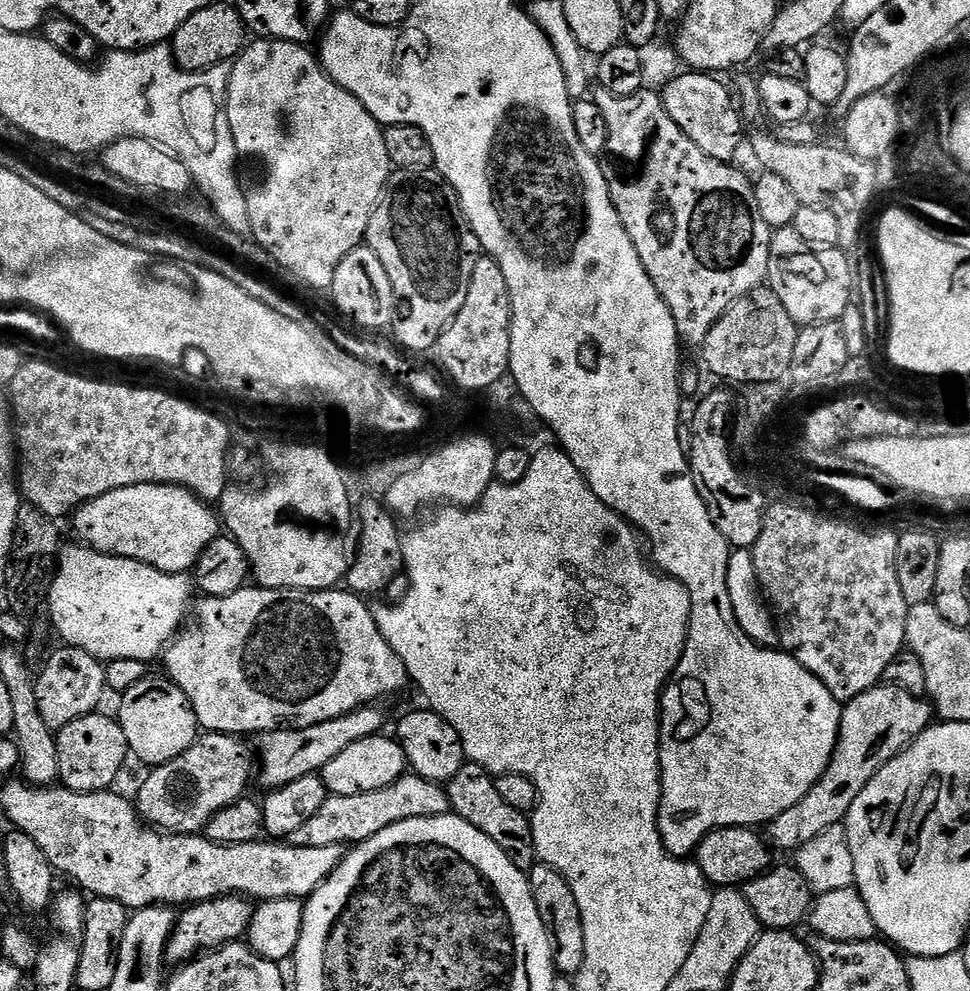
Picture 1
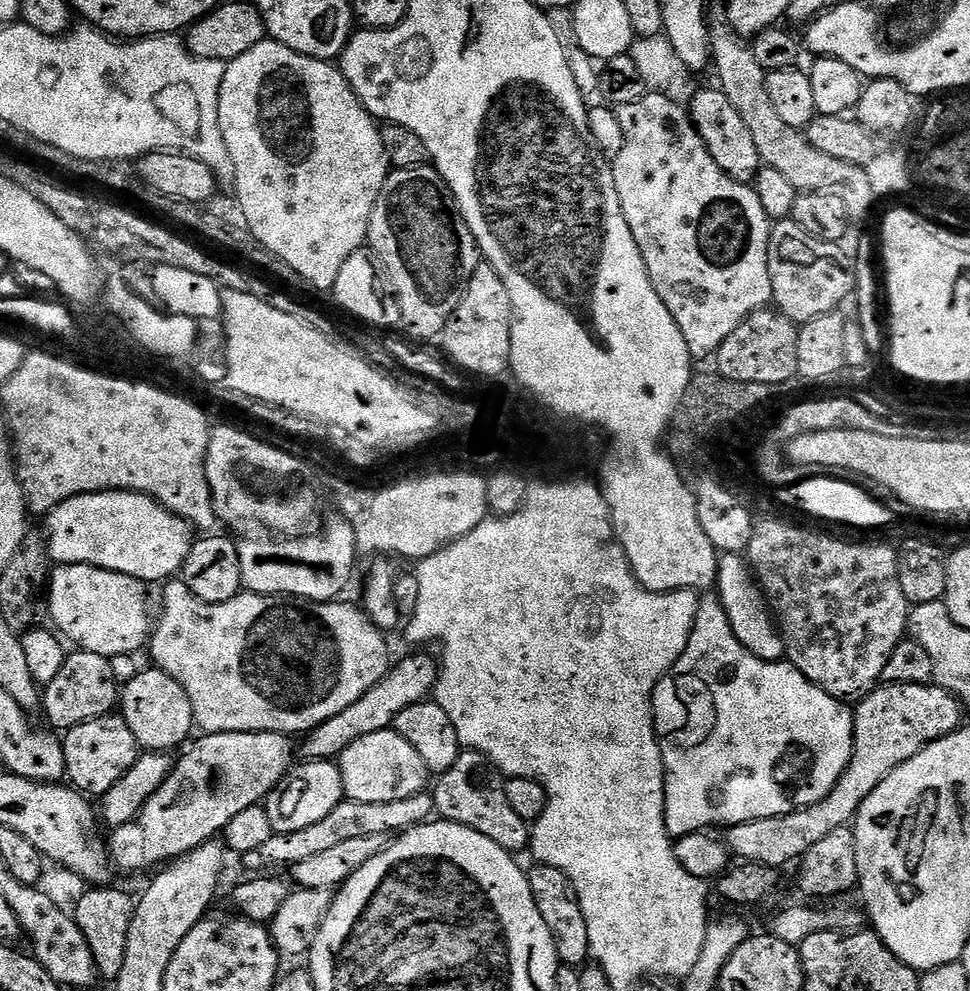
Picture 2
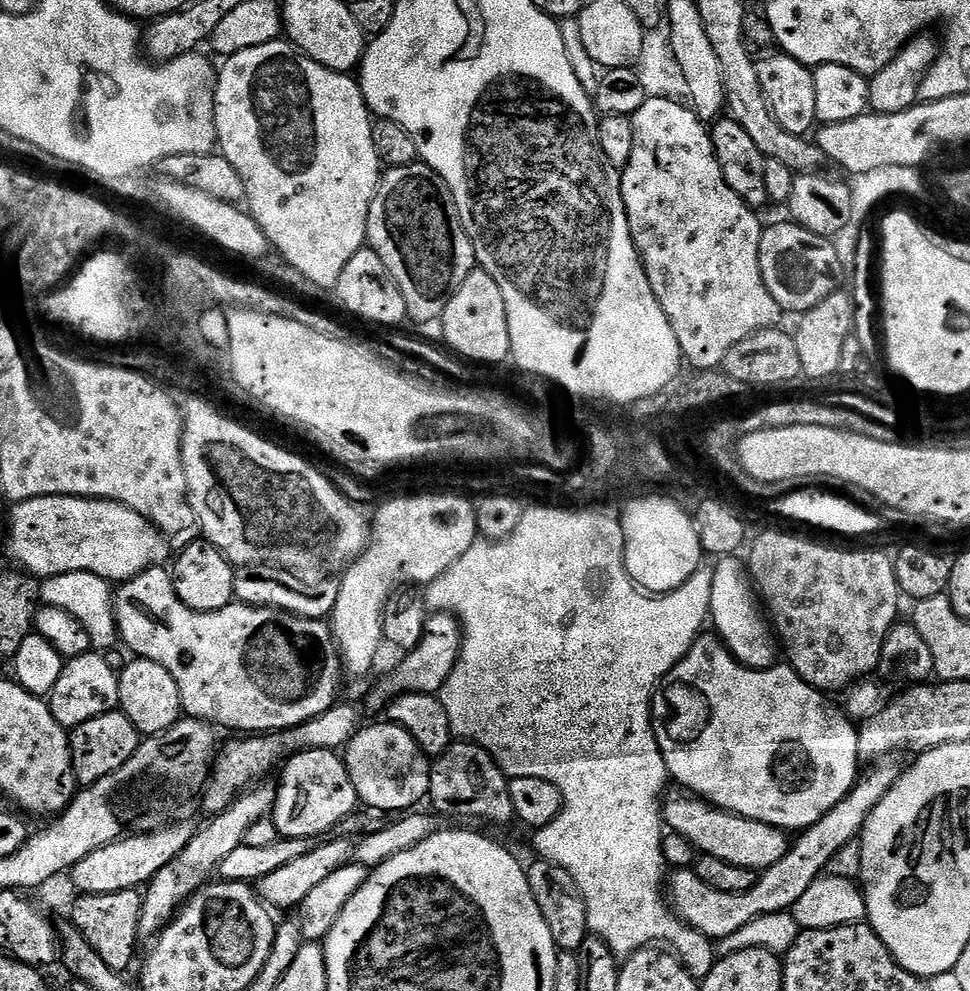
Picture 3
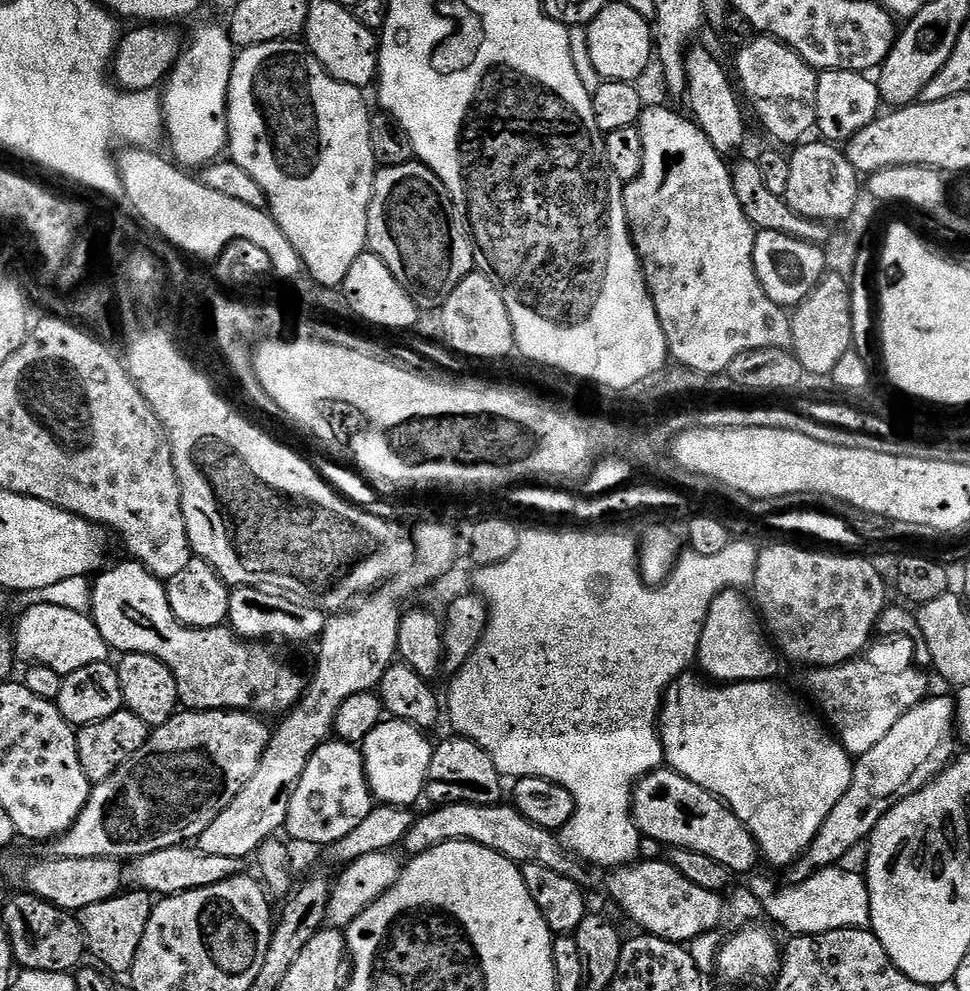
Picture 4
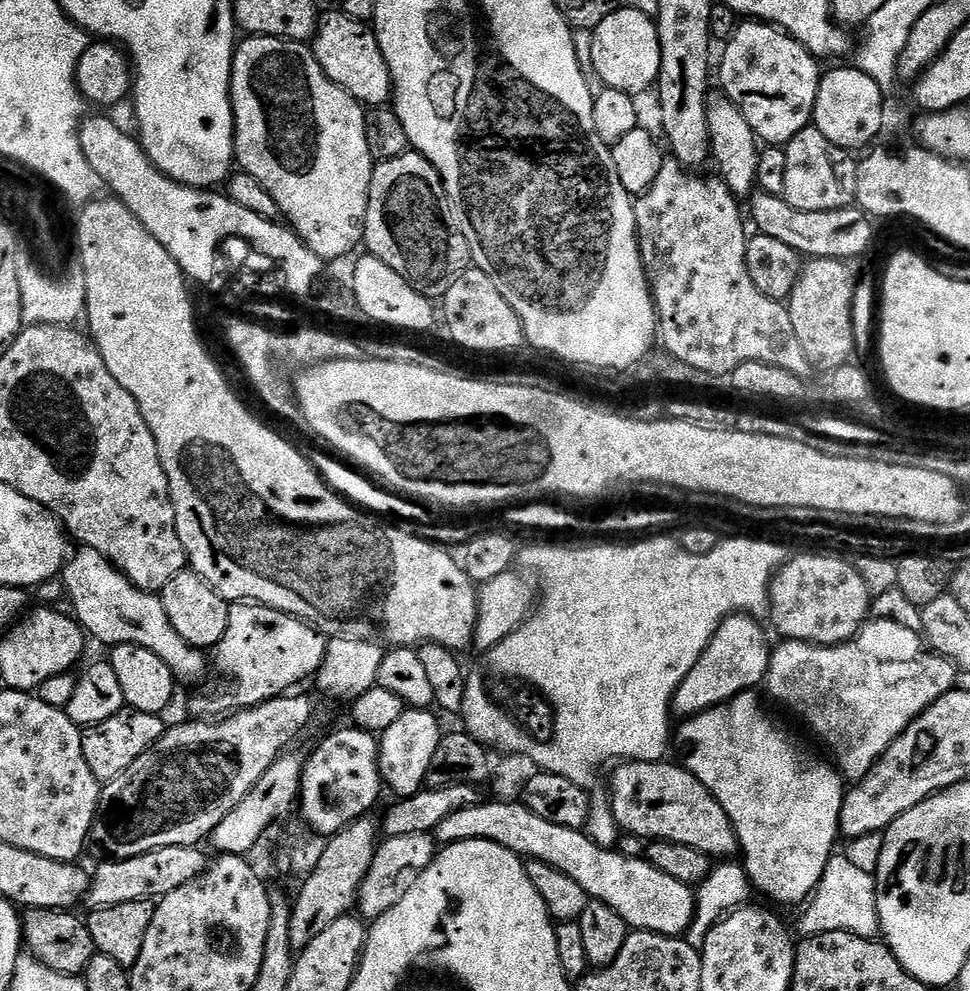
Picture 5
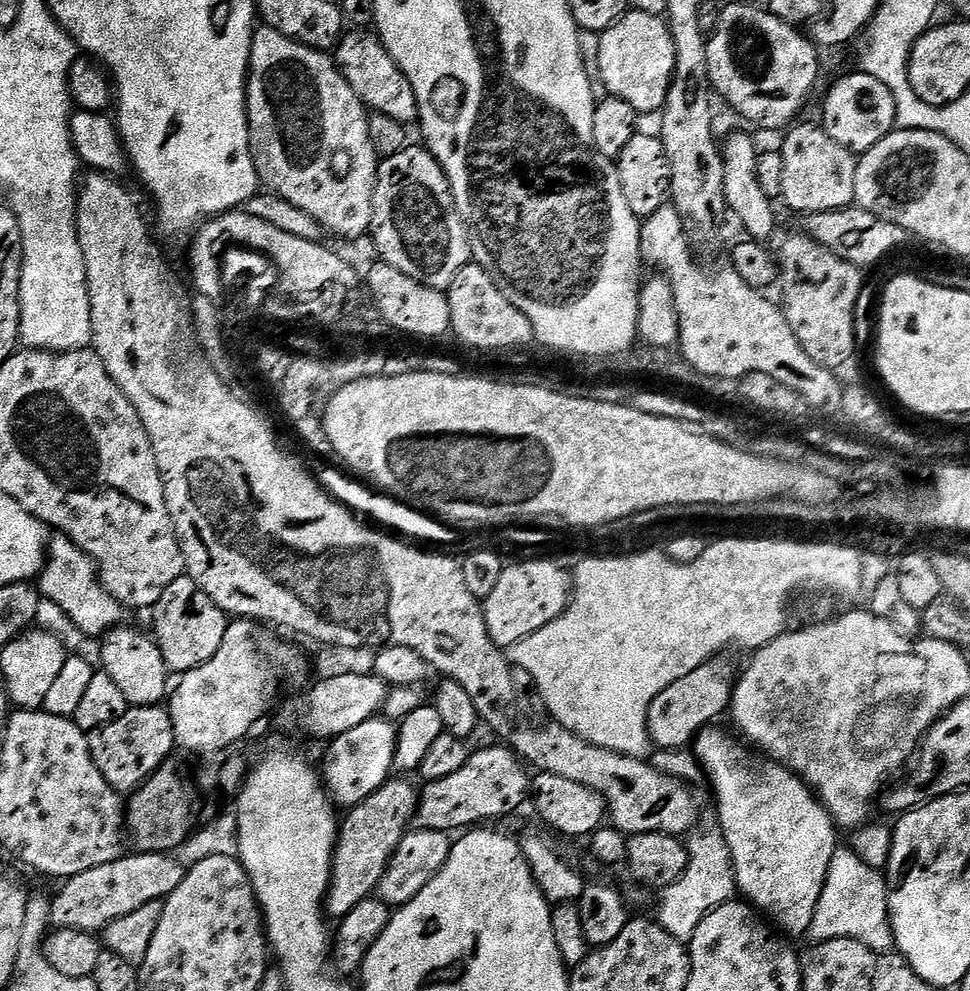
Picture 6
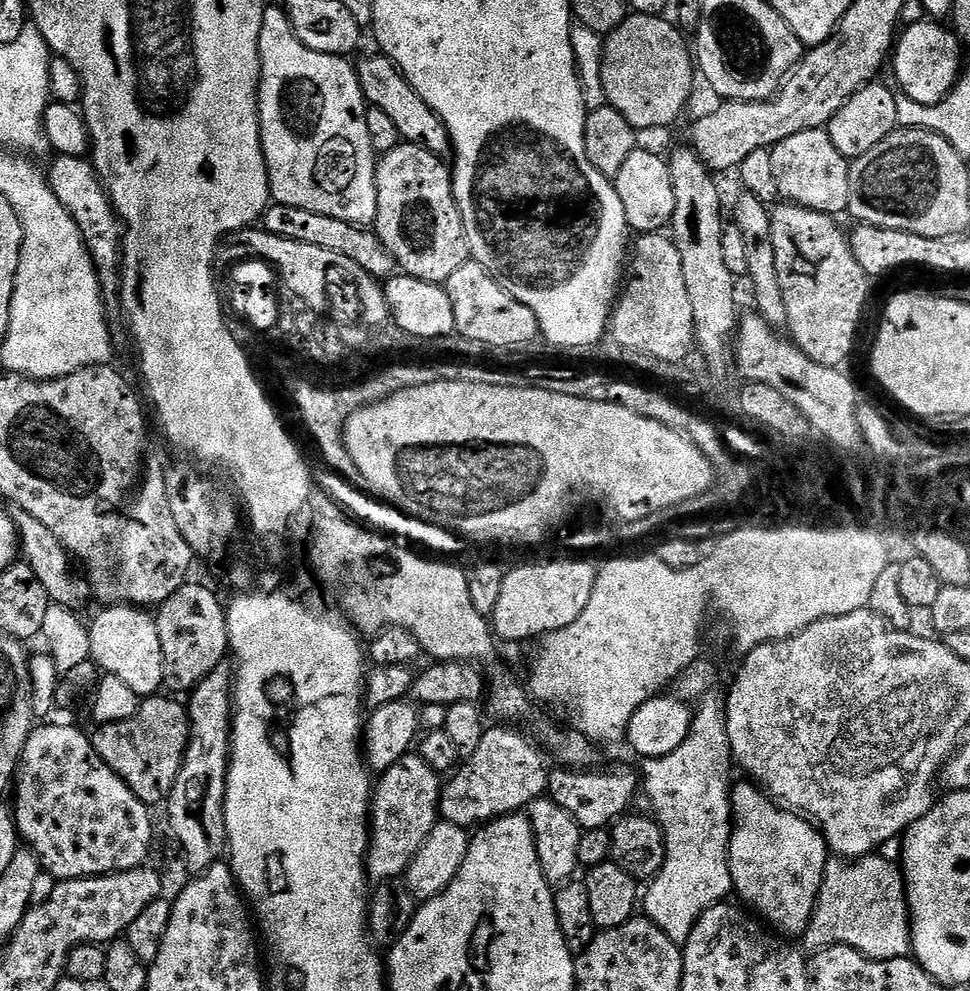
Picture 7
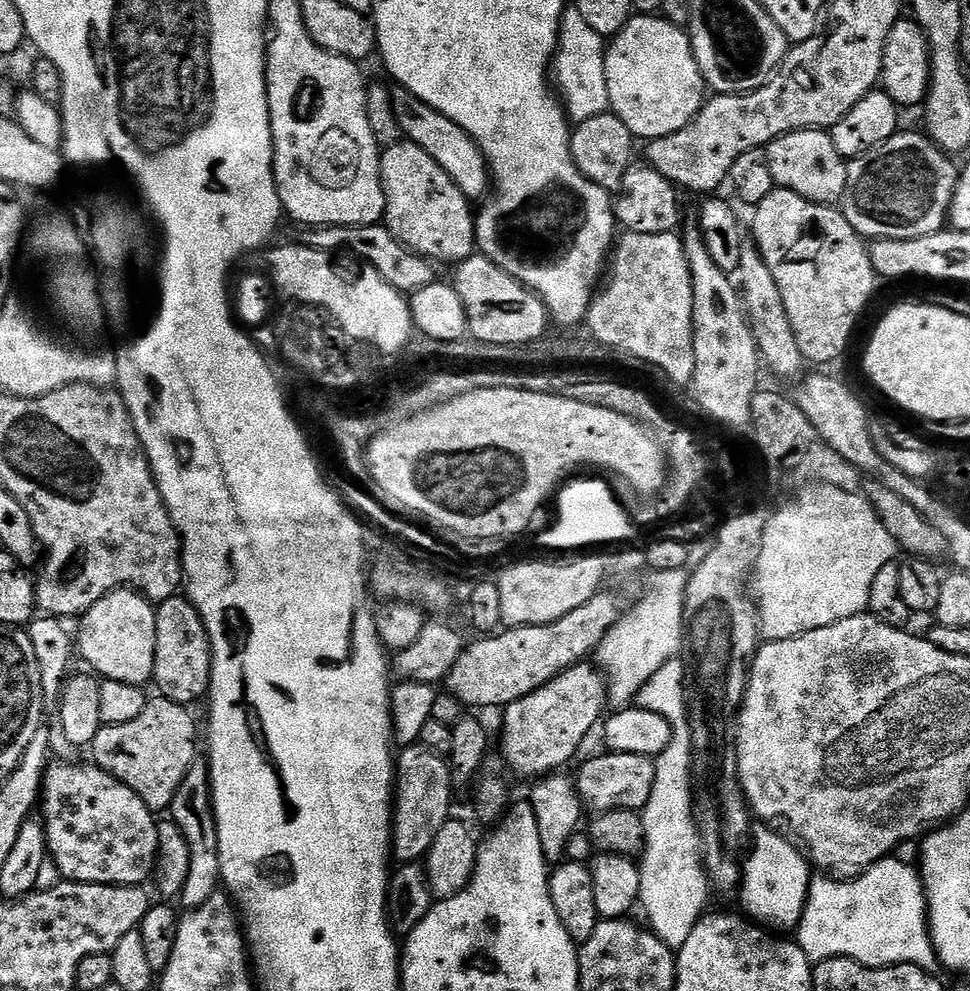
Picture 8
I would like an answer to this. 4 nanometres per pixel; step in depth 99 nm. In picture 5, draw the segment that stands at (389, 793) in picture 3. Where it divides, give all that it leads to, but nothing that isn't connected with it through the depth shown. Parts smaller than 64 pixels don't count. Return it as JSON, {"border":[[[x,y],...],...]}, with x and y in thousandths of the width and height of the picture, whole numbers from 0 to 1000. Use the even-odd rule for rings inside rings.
{"border":[[[421,714],[410,725],[410,729],[402,732],[402,737],[391,740],[392,753],[392,786],[409,804],[415,805],[431,801],[437,794],[439,777],[443,777],[443,769],[447,765],[447,757],[452,757],[456,736],[449,728],[451,719],[435,714]]]}

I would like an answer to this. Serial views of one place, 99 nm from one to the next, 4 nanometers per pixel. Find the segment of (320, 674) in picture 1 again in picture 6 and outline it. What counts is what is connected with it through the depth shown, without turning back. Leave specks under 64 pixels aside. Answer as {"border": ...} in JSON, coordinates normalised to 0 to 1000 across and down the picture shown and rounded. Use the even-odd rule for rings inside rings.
{"border":[[[61,539],[55,542],[55,545],[53,542],[48,546],[45,572],[41,574],[39,582],[42,602],[54,605],[66,616],[89,644],[106,643],[116,634],[127,631],[130,615],[104,589],[98,567],[72,542]]]}

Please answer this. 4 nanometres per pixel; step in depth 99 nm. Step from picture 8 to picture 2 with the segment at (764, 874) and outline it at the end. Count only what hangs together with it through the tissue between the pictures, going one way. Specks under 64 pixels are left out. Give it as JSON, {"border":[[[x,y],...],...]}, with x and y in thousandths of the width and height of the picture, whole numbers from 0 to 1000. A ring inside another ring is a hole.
{"border":[[[737,596],[725,598],[722,601],[722,610],[718,617],[715,624],[715,632],[711,644],[707,648],[707,656],[695,668],[695,672],[689,679],[684,682],[678,688],[678,692],[672,701],[672,725],[676,733],[676,747],[680,750],[680,760],[682,761],[682,769],[685,770],[685,828],[689,835],[689,843],[694,846],[700,846],[705,843],[715,842],[716,840],[725,840],[727,838],[738,838],[741,831],[745,834],[754,834],[757,831],[764,831],[765,829],[773,829],[780,827],[787,823],[805,823],[806,821],[814,821],[822,817],[828,817],[839,813],[839,809],[847,809],[847,805],[852,805],[852,801],[856,801],[856,797],[860,797],[860,793],[864,789],[864,785],[868,785],[868,781],[872,777],[872,773],[878,764],[878,746],[880,745],[880,729],[878,724],[880,721],[879,715],[875,713],[871,707],[860,704],[856,700],[852,700],[852,696],[847,696],[843,692],[839,692],[839,688],[835,688],[835,684],[831,684],[822,674],[809,668],[808,666],[787,666],[777,660],[773,660],[773,656],[769,656],[769,652],[765,652],[765,648],[761,648],[761,644],[757,640],[757,636],[753,632],[753,628],[748,624],[748,616],[742,609],[742,602]]]}

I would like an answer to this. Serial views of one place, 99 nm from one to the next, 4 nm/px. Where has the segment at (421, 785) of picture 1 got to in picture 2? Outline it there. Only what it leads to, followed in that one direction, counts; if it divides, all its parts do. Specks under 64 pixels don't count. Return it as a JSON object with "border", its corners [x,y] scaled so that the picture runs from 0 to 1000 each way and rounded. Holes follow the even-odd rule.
{"border":[[[440,798],[432,799],[410,809],[365,809],[356,805],[336,821],[336,825],[324,829],[324,834],[314,834],[312,838],[303,838],[303,842],[282,842],[266,858],[251,861],[249,868],[257,881],[268,882],[276,878],[296,877],[302,872],[313,870],[324,862],[332,862],[343,854],[357,850],[357,846],[381,846],[381,842],[411,842],[432,831],[442,830],[446,826],[449,814],[447,805]]]}

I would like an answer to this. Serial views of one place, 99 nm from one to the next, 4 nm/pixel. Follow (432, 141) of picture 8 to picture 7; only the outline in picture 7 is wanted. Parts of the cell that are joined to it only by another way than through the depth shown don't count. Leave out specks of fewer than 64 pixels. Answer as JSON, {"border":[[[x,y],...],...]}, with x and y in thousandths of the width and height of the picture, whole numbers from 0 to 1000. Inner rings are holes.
{"border":[[[395,54],[379,57],[372,65],[366,66],[367,76],[371,78],[373,95],[380,106],[390,111],[395,111],[400,118],[410,127],[413,142],[422,145],[432,145],[433,148],[443,151],[443,155],[458,159],[463,156],[464,142],[462,132],[454,117],[435,103],[435,99],[423,87],[423,83],[412,74],[408,64]]]}

